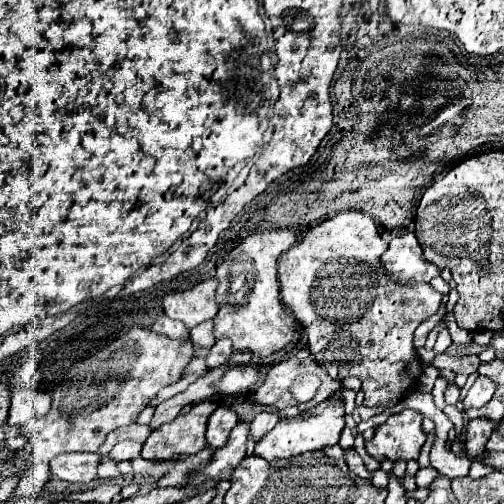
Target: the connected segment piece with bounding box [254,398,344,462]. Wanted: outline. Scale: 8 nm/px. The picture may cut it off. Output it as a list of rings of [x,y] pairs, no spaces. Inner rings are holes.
[[[332,398],[330,408],[326,408],[322,414],[314,416],[314,414],[304,414],[304,418],[294,418],[294,420],[280,420],[268,434],[264,434],[256,446],[254,446],[254,454],[268,460],[268,462],[276,462],[276,460],[292,460],[304,452],[312,452],[312,450],[320,450],[324,446],[334,446],[340,440],[340,432],[344,428],[344,406],[340,400]]]

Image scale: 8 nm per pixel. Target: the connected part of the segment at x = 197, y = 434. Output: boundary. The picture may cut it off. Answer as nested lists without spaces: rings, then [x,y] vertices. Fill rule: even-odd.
[[[214,400],[194,404],[188,414],[178,416],[176,420],[162,424],[160,428],[154,428],[142,446],[142,458],[166,462],[182,454],[200,452],[206,446],[204,432],[208,416],[216,410],[216,406],[218,402]]]

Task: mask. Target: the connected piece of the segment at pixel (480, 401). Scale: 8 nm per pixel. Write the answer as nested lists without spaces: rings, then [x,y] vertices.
[[[480,374],[480,376],[476,378],[476,382],[472,384],[472,388],[468,390],[466,398],[462,400],[464,410],[468,410],[468,408],[472,408],[472,406],[484,406],[484,404],[492,398],[494,390],[496,390],[496,382],[494,382],[492,378],[488,378],[488,376],[482,376],[482,374]]]

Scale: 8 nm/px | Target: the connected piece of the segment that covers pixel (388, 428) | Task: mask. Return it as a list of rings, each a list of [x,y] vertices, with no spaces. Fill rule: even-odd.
[[[404,408],[392,414],[384,424],[376,426],[374,438],[366,442],[366,452],[378,462],[388,460],[416,460],[426,434],[422,432],[422,414]]]

